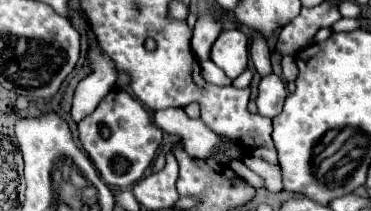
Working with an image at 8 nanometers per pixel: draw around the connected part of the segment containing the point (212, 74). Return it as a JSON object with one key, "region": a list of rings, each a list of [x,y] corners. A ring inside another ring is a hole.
{"region":[[[204,61],[202,63],[202,77],[212,83],[212,85],[230,85],[232,81],[224,75],[224,71],[220,67],[216,67],[212,61]]]}

